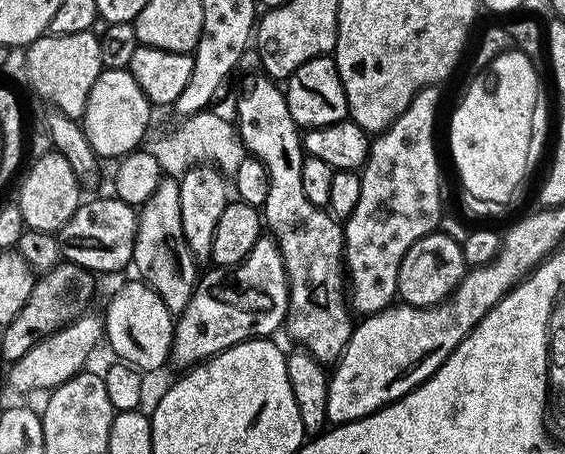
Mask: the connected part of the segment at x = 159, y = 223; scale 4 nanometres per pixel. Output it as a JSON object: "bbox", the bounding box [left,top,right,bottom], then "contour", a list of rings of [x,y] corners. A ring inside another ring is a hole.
{"bbox":[133,178,200,317],"contour":[[[163,178],[160,189],[152,193],[152,201],[141,208],[133,266],[141,278],[168,305],[170,314],[181,317],[188,309],[200,282],[200,266],[194,259],[184,237],[180,207],[181,185],[177,178]]]}

